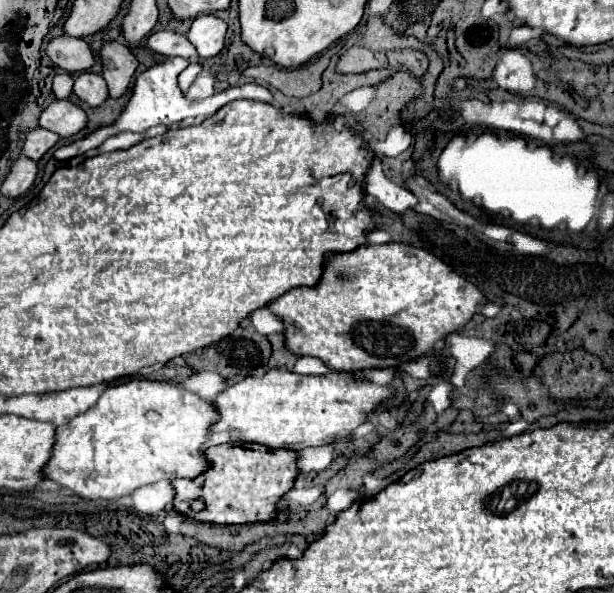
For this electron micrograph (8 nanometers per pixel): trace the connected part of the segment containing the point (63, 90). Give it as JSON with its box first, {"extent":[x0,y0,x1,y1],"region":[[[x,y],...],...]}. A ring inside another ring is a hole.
{"extent":[52,74,74,98],"region":[[[56,74],[52,80],[52,90],[56,94],[56,98],[68,98],[72,94],[74,88],[74,74]]]}

